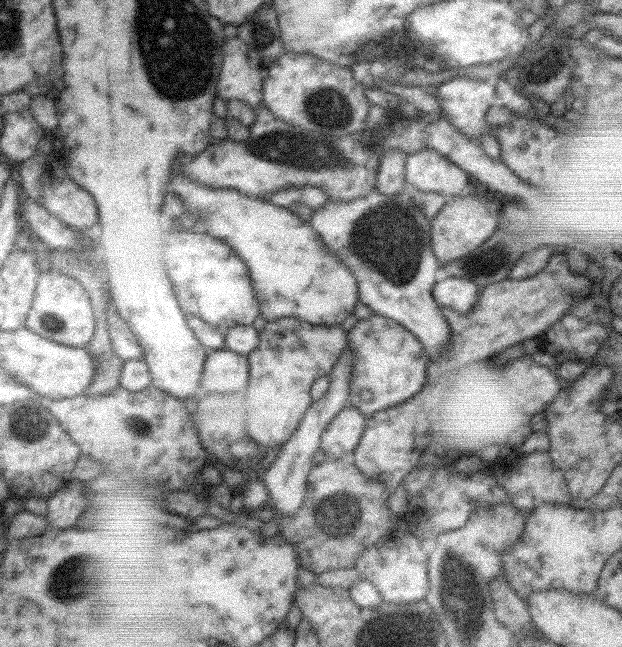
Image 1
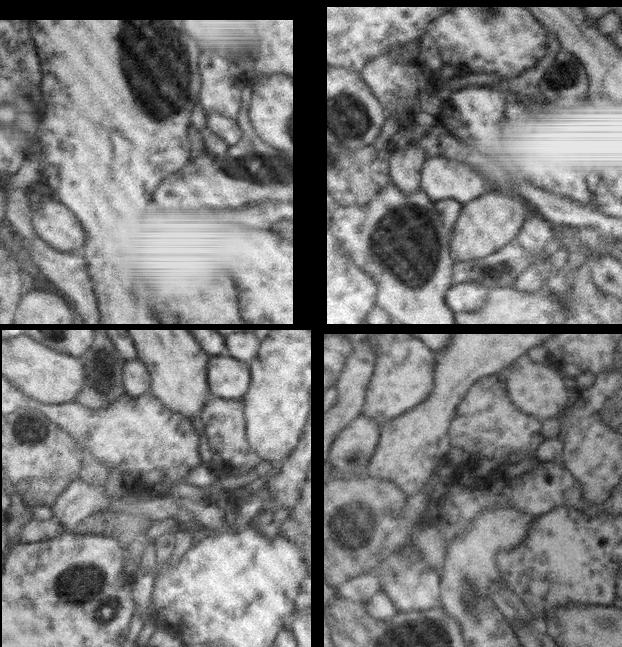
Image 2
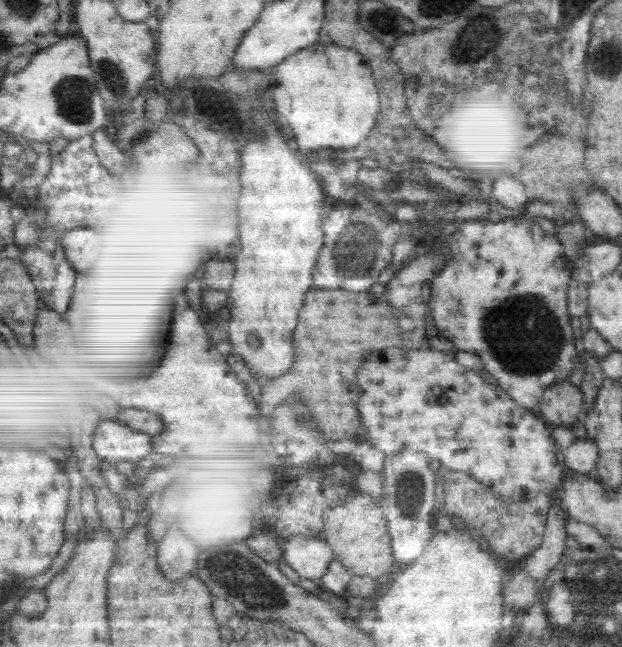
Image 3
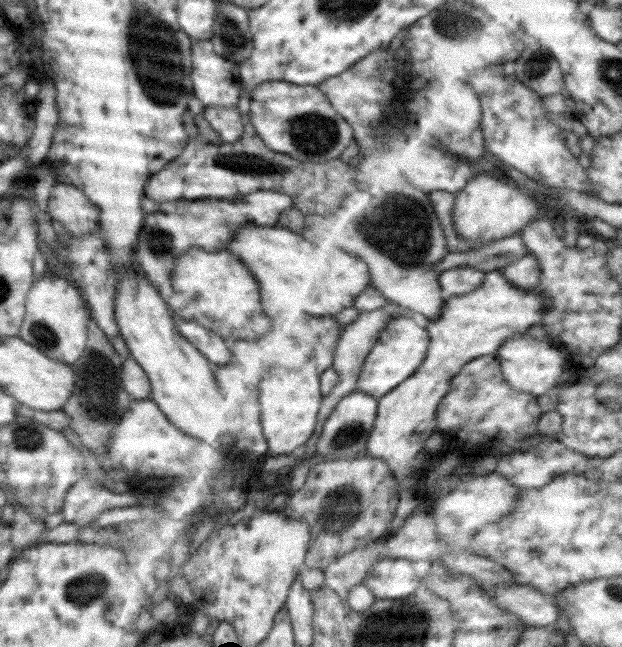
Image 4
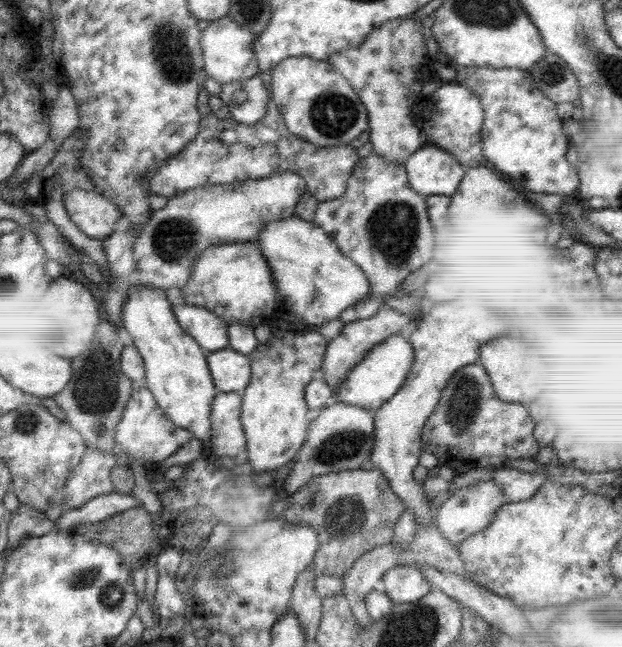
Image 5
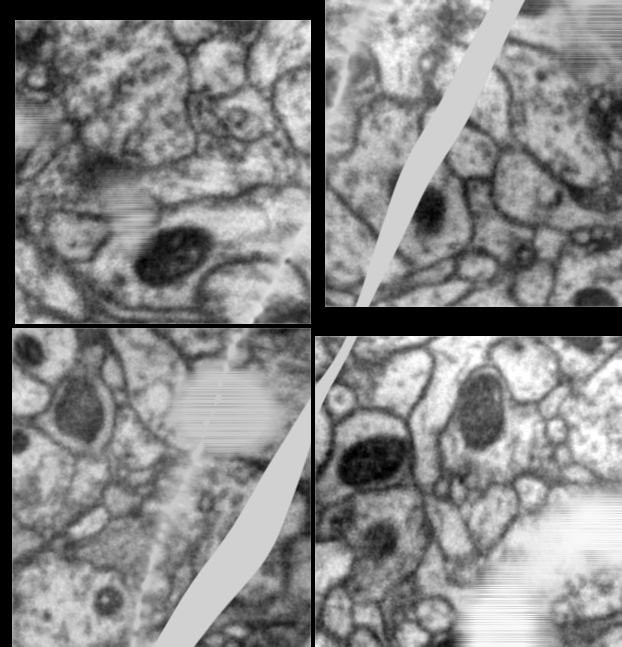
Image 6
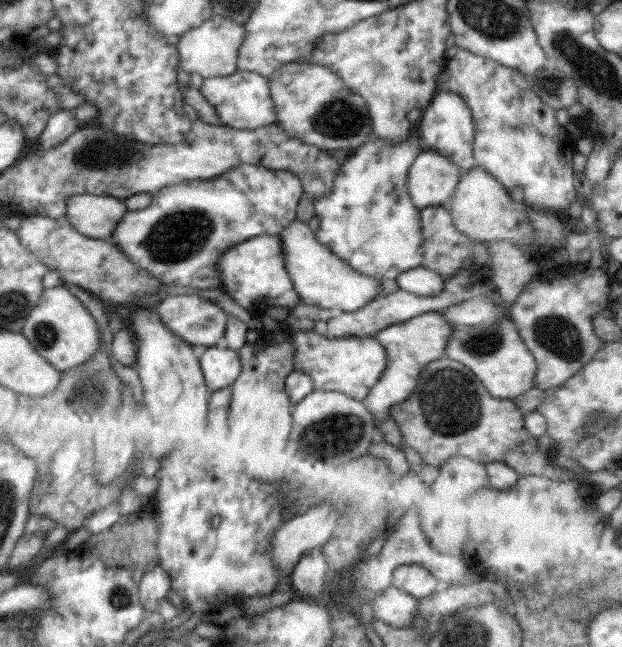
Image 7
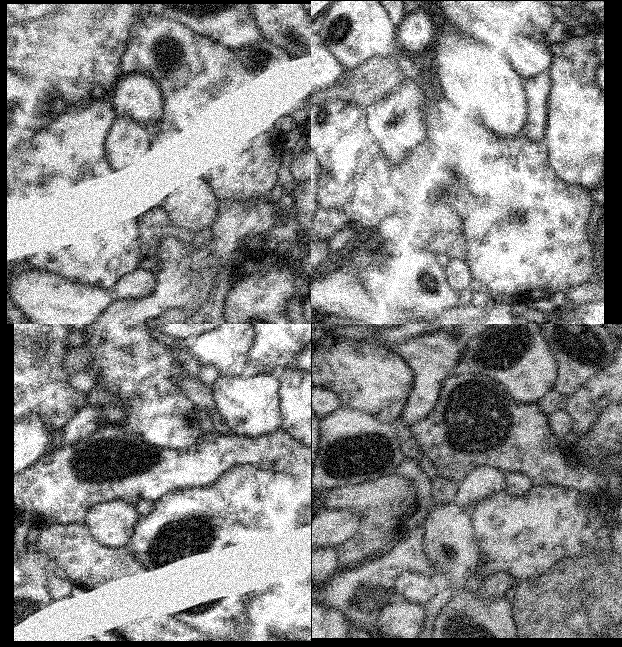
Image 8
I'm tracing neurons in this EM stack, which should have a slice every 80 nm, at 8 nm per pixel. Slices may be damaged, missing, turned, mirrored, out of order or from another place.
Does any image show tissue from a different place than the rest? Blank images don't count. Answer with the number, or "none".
3

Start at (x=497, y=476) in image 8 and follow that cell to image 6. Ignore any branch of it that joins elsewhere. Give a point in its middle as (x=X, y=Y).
(x=489, y=517)

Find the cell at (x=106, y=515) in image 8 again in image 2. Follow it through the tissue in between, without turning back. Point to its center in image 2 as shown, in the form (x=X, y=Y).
(x=52, y=222)

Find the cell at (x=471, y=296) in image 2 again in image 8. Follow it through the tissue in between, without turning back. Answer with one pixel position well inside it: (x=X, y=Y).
(x=137, y=284)

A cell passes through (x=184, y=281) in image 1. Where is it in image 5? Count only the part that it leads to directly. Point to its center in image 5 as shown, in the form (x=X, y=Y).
(x=232, y=282)

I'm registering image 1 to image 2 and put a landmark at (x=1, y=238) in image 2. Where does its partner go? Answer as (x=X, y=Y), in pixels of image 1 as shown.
(x=19, y=219)

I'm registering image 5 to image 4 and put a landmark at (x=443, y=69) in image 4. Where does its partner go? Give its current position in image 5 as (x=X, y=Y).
(x=460, y=49)

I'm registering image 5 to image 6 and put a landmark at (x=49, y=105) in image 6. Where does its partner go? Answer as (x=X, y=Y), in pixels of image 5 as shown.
(x=59, y=85)

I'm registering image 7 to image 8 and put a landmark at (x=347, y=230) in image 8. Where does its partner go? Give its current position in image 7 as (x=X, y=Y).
(x=57, y=536)

